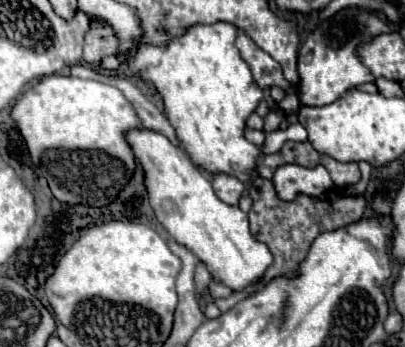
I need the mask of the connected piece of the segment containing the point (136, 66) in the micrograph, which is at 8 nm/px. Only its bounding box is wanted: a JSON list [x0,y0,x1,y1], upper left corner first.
[128,22,306,184]

